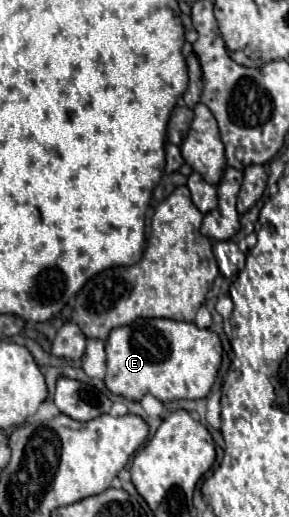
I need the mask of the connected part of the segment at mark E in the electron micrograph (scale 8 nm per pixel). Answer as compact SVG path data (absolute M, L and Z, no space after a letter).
M138 319L130 325L118 327L106 339L106 387L130 401L140 401L144 395L154 395L160 401L178 399L204 399L218 375L222 363L222 343L220 337L210 329L198 329L194 323L174 321L174 319Z

